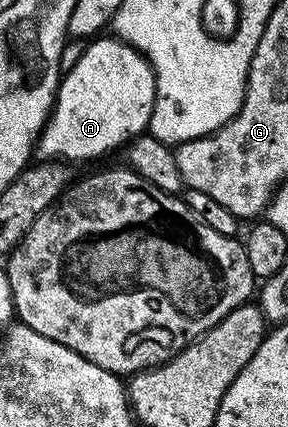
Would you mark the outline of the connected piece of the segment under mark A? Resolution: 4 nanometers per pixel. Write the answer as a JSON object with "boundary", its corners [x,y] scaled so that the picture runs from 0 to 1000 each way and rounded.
{"boundary":[[[337,89],[319,98],[299,101],[309,105],[285,117],[281,133],[274,133],[243,159],[236,152],[233,166],[215,176],[212,197],[198,206],[198,232],[184,237],[184,260],[170,265],[170,283],[156,288],[156,302],[146,304],[139,319],[132,319],[122,340],[125,363],[153,370],[160,377],[257,379],[253,375],[323,375],[333,365],[372,363],[375,356],[392,354],[399,347],[413,344],[417,337],[424,337],[424,342],[444,340],[469,321],[493,316],[517,297],[517,279],[531,265],[538,230],[545,227],[531,157],[524,157],[514,141],[451,103],[431,103],[431,98],[403,89],[375,89],[378,94],[351,91],[354,89]]]}

